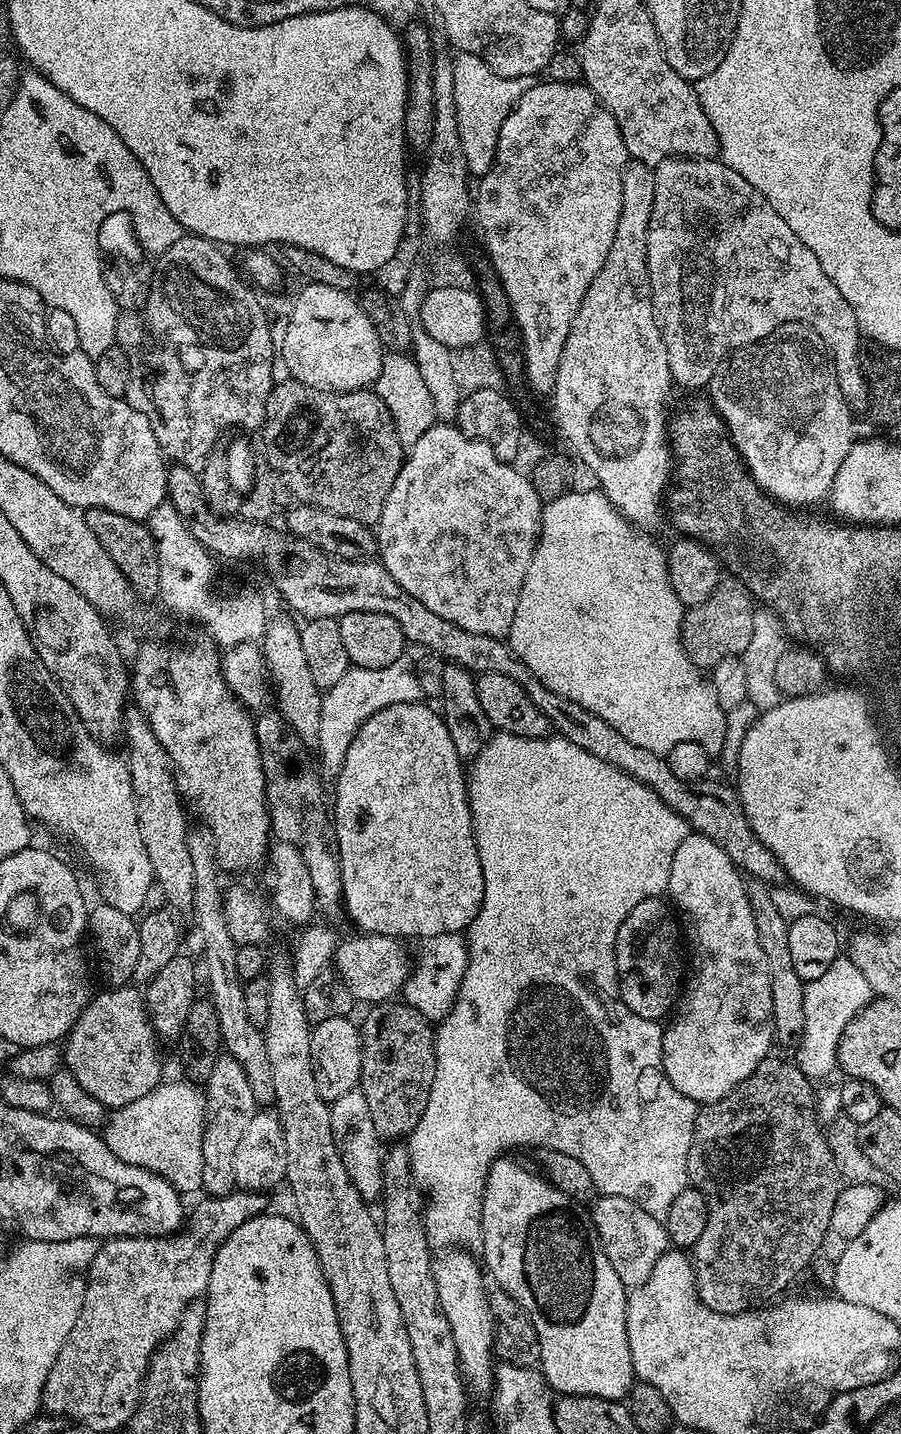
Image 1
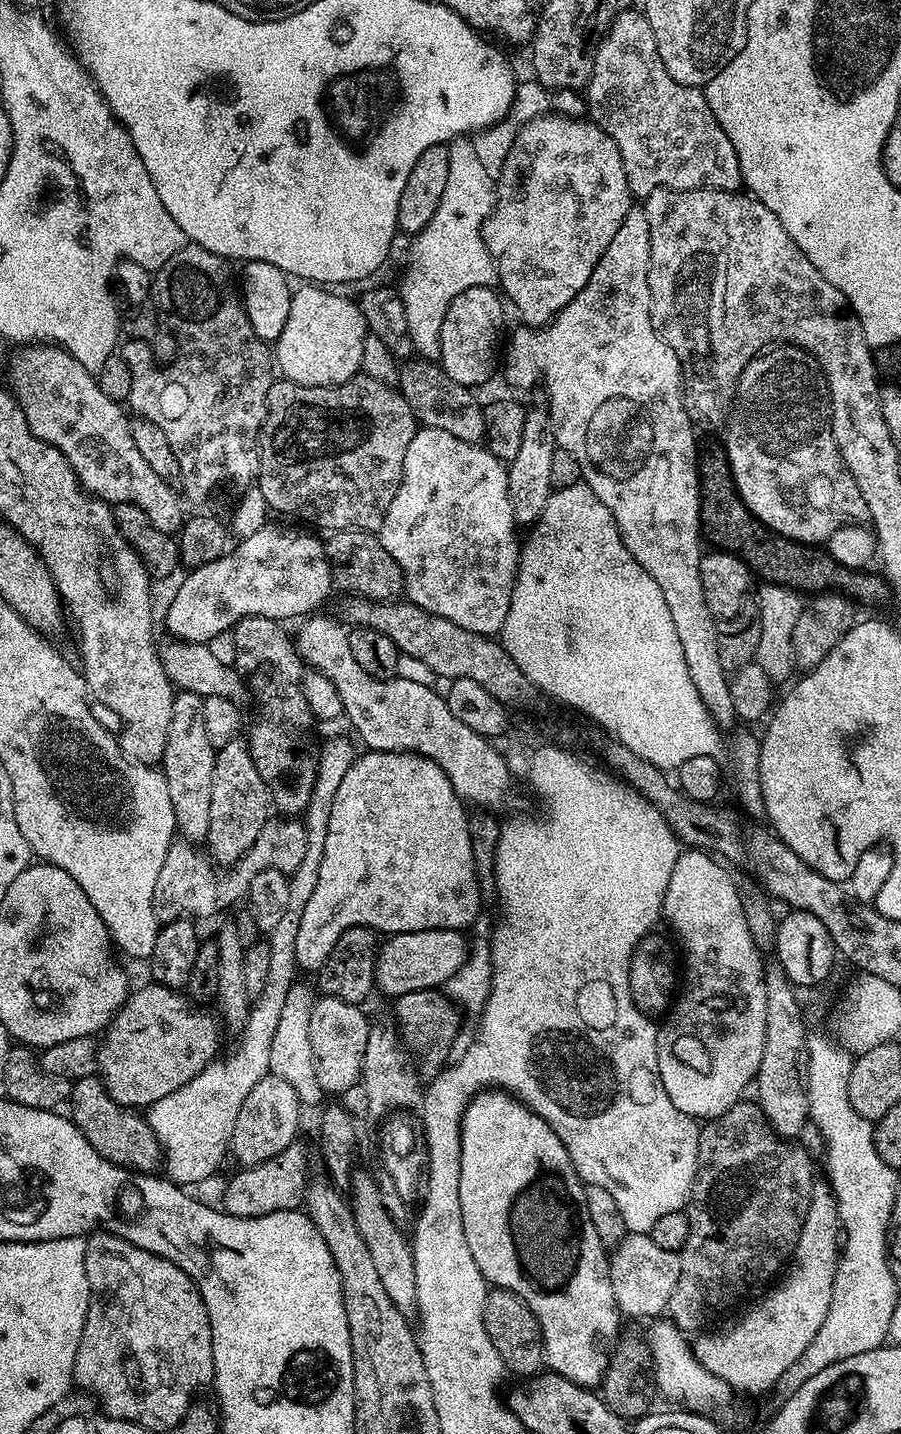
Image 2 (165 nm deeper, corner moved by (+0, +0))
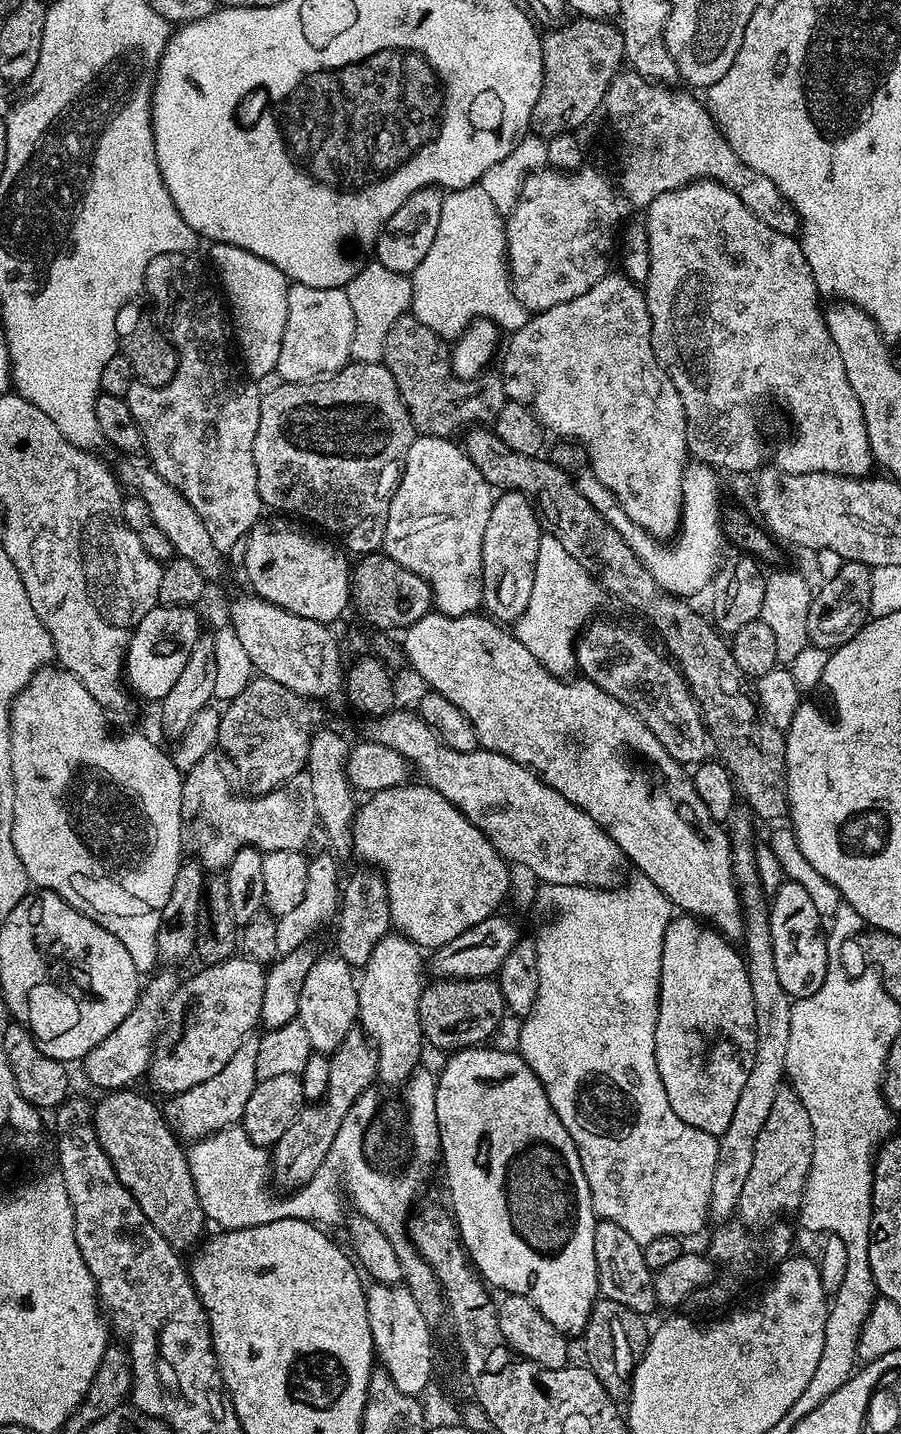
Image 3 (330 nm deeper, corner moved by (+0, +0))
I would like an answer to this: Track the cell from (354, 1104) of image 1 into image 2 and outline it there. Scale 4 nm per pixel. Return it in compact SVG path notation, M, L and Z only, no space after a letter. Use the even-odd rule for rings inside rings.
M358 1175L351 1181L350 1207L352 1217L358 1226L358 1234L362 1242L366 1242L366 1250L370 1250L370 1259L374 1262L374 1270L378 1270L378 1278L382 1278L382 1287L390 1294L390 1302L398 1306L405 1314L412 1314L416 1309L416 1279L414 1278L414 1258L411 1243L396 1229L392 1216L388 1213L382 1189L371 1175Z

